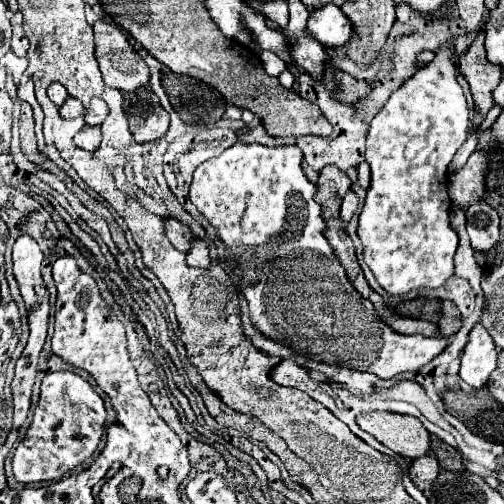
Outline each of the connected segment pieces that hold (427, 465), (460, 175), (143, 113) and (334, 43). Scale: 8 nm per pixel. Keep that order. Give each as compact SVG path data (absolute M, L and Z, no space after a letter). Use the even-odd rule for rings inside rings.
M425 454L417 460L411 462L409 466L409 478L413 480L413 484L419 488L419 490L429 490L431 484L435 482L437 478L437 472L439 472L439 462L435 460L433 454Z
M473 152L467 164L449 176L449 196L453 204L457 206L471 206L475 200L483 198L485 192L485 170L487 170L487 160L485 152Z
M151 88L127 92L123 108L129 120L129 130L137 142L157 140L169 128L169 114L159 104L159 98Z
M327 4L327 6L313 10L309 16L307 28L327 48L345 46L353 34L351 22L335 4Z

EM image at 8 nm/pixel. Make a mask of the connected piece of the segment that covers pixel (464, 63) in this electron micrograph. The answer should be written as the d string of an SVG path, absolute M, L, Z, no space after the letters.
M481 30L475 40L471 42L471 46L467 48L467 52L459 54L459 72L465 76L465 80L471 86L471 94L475 100L475 108L481 116L485 116L493 106L493 96L491 92L495 90L495 86L501 82L501 68L497 68L495 64L489 64L487 56L485 56L485 32Z

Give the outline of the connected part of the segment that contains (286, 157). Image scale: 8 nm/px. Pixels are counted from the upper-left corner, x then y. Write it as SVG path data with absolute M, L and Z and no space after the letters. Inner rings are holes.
M235 142L231 148L227 148L221 156L217 158L211 158L207 162L203 162L197 170L195 170L195 176L193 176L193 182L191 182L191 192L189 192L189 200L203 212L203 216L217 228L219 232L219 238L221 242L225 244L225 256L227 256L227 264L229 268L233 268L231 272L237 276L239 280L239 286L241 286L241 292L243 296L247 298L249 302L249 310L251 310L251 320L255 322L255 326L269 338L289 346L291 350L295 352L301 352L309 358L315 358L315 360L323 360L323 362L331 362L335 366L345 366L345 368L353 368L353 370L363 370L363 372L371 372L383 380L389 380L397 374L403 374L403 372L417 372L421 366L425 366L427 362L431 362L435 356L439 356L445 346L449 344L449 338L443 338L443 336L405 336L405 334L397 334L393 332L377 314L375 314L375 308L369 300L365 300L353 286L351 282L347 280L345 276L345 270L341 268L337 256L333 254L329 242L325 240L323 236L323 228L325 228L325 222L321 218L321 206L313 200L315 192L317 192L317 186L311 184L307 180L307 176L303 174L301 170L301 160L303 160L303 154L299 150L299 146L277 146L277 148L267 148L267 146L261 146L261 144L243 144L243 142ZM307 326L317 326L317 332L325 332L325 336L321 334L315 334L313 330L307 330Z

